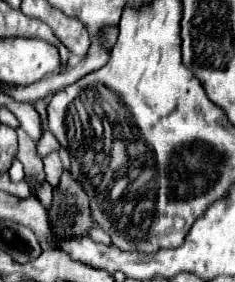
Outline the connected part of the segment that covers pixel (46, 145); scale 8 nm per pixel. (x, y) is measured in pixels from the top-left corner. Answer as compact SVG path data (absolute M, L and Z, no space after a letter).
M46 133L46 135L38 141L38 153L40 153L40 155L46 155L46 153L58 151L58 149L60 149L60 145L58 145L58 141L56 141L56 137L54 137L52 133Z

